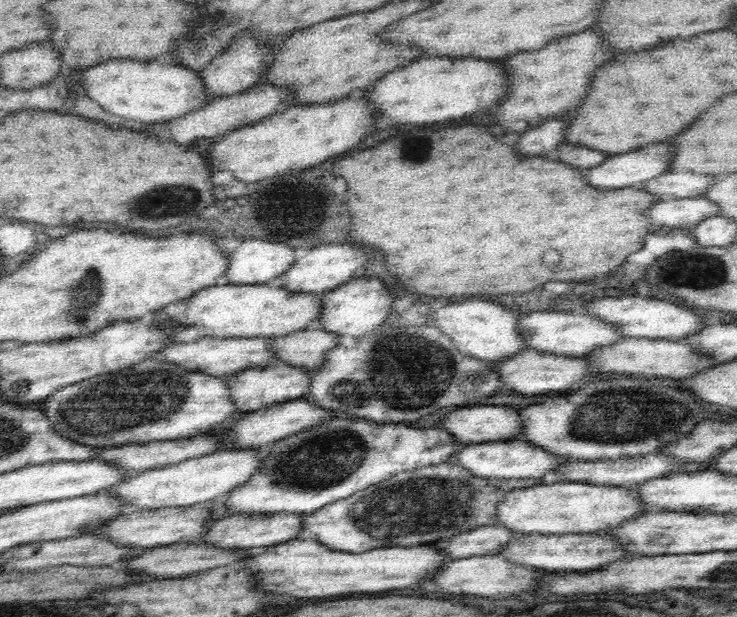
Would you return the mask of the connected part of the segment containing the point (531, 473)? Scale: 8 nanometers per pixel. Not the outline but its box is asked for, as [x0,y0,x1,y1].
[448,439,564,484]

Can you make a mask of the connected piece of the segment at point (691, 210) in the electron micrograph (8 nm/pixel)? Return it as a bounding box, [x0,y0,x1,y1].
[646,195,720,230]

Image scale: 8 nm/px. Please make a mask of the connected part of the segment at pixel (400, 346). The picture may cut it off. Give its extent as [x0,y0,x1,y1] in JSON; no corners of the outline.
[302,324,504,424]

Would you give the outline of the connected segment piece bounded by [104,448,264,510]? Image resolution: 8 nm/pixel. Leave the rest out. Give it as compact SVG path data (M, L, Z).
M255 449L220 450L214 454L183 460L166 468L146 470L138 475L127 477L120 484L104 492L116 495L118 499L124 501L124 504L134 504L141 509L192 506L220 496L228 496L234 488L244 486L262 466L262 462L264 462L262 453L258 453Z

